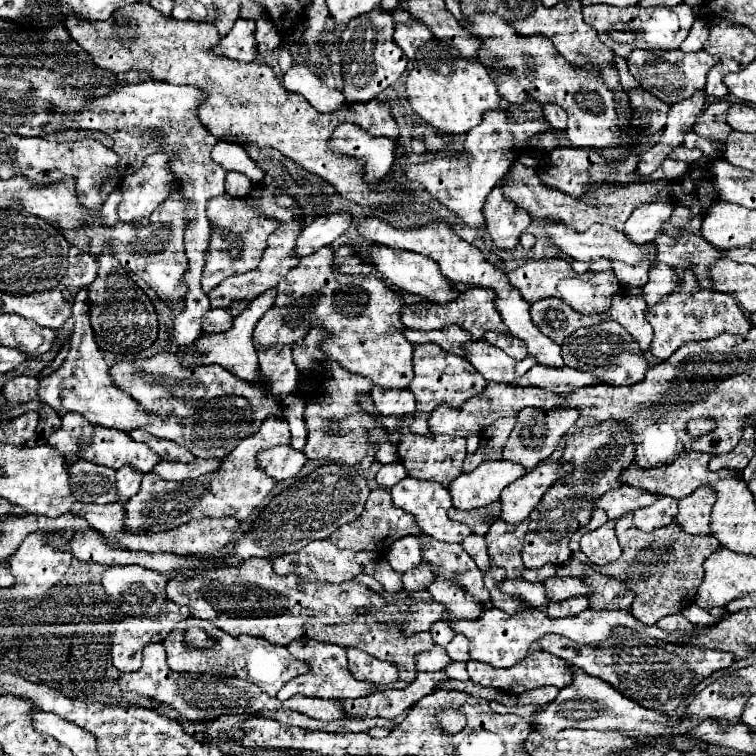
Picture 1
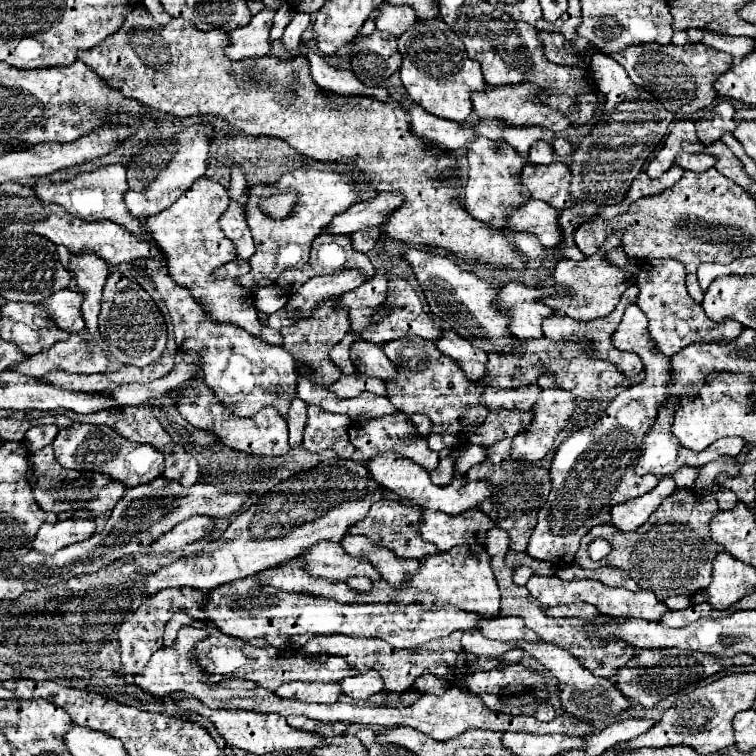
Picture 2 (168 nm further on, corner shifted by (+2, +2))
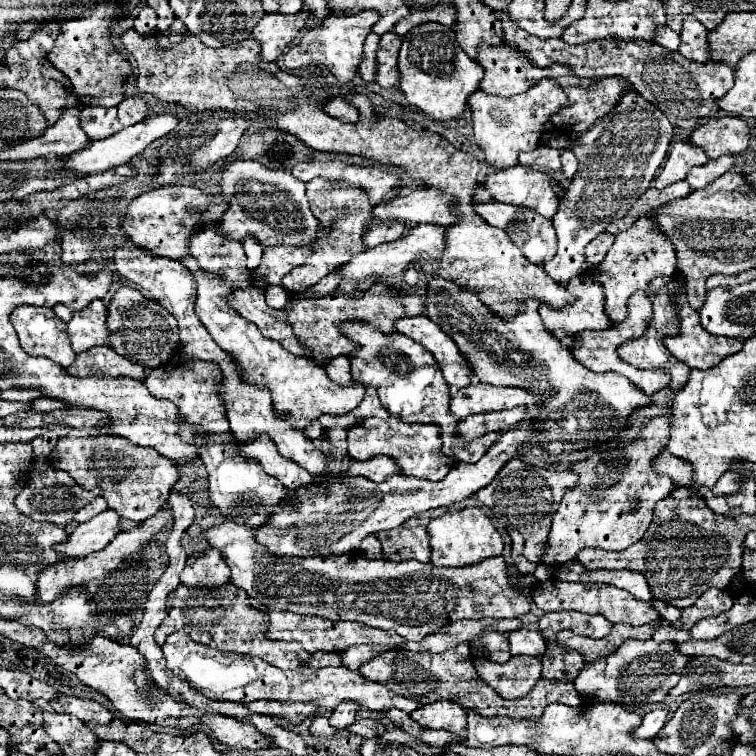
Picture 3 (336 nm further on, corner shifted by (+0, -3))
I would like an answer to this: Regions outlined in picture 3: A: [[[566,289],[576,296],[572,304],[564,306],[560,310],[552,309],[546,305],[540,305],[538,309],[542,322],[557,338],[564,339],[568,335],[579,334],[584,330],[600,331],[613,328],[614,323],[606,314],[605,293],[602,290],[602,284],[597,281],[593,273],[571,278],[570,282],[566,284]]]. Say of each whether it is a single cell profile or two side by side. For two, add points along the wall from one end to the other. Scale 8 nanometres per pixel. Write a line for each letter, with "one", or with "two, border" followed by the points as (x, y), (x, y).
A: one

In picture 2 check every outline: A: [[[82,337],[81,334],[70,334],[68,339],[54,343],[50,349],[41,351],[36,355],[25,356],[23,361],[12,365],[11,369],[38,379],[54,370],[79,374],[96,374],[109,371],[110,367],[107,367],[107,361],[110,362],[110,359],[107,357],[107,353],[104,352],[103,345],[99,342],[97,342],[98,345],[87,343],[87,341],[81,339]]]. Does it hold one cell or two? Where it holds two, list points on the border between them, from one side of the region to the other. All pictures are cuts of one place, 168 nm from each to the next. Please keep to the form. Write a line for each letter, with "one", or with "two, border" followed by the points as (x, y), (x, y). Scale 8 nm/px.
A: one

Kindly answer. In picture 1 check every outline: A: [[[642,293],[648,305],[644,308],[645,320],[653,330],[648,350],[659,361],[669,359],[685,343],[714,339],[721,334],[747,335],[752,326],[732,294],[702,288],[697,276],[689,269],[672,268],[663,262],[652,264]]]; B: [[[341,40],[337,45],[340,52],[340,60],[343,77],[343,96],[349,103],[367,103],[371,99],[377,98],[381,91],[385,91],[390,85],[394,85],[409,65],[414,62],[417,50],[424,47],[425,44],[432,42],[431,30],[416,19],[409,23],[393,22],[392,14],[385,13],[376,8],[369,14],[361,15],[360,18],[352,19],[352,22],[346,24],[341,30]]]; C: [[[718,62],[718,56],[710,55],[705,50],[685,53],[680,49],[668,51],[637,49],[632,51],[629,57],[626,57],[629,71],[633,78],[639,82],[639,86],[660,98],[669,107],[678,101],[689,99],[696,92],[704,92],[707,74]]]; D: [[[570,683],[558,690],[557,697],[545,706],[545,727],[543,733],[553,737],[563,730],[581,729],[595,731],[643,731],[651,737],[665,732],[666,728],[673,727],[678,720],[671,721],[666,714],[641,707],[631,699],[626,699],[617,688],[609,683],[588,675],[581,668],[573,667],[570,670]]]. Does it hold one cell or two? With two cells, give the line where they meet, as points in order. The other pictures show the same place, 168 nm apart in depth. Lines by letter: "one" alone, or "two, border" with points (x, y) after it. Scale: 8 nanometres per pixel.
A: two, border (674, 268), (677, 275), (677, 286), (648, 306)
B: two, border (394, 22), (392, 40), (411, 62)
C: one
D: one

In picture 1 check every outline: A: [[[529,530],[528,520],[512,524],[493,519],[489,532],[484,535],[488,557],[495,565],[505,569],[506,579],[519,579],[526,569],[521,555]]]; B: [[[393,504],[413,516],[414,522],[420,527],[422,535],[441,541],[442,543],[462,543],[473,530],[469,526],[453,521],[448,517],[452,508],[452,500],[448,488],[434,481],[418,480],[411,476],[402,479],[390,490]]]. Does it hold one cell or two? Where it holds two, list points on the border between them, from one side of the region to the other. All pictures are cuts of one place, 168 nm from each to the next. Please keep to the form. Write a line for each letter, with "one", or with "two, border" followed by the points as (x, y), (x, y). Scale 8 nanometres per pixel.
A: one
B: one

